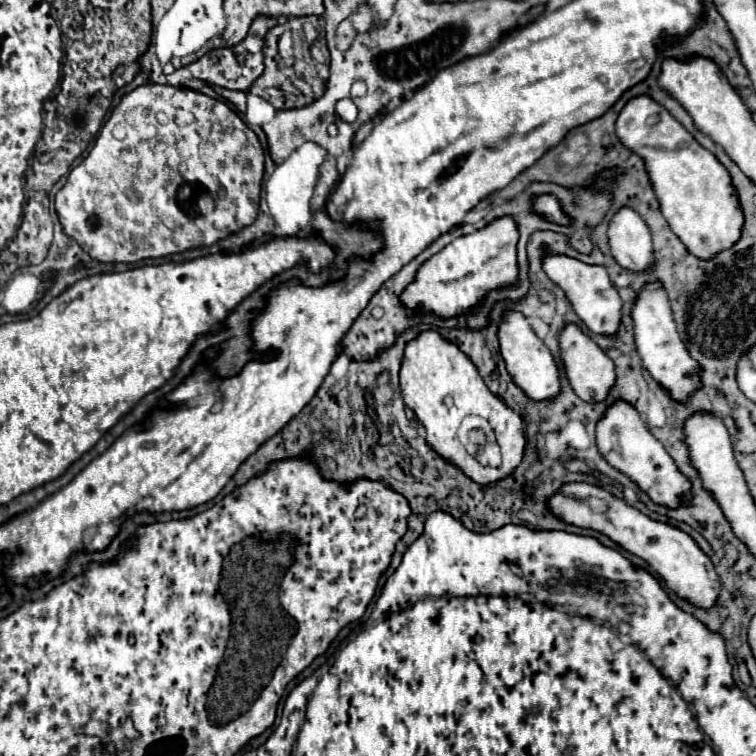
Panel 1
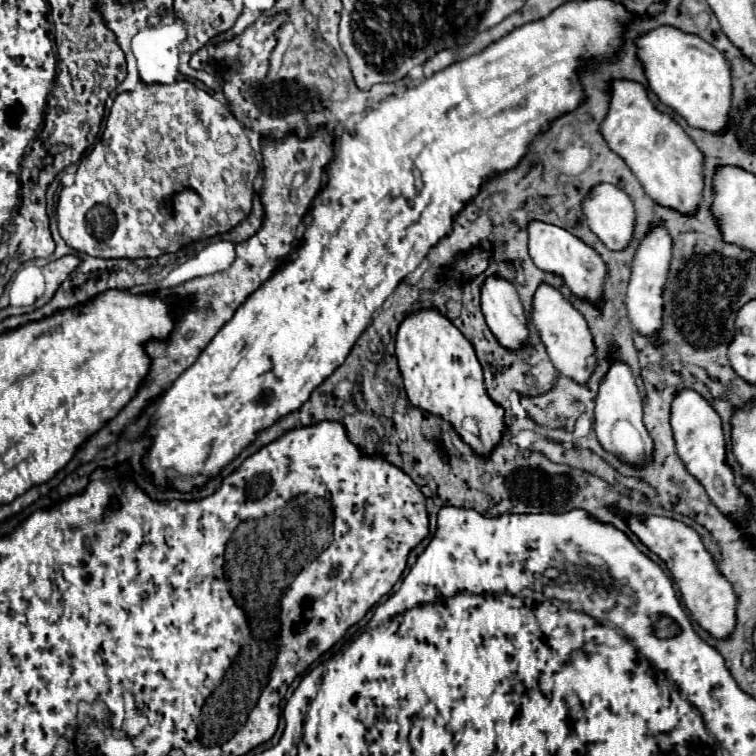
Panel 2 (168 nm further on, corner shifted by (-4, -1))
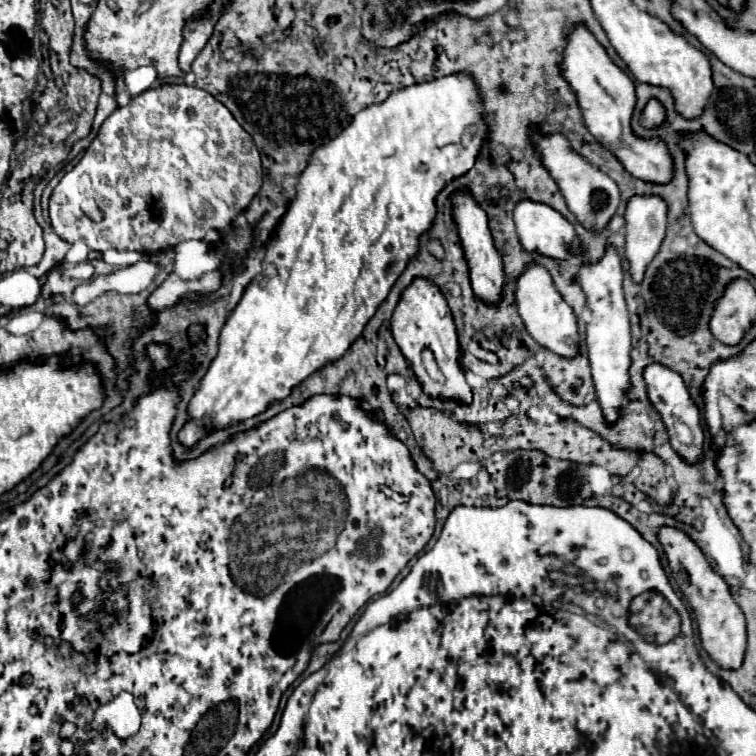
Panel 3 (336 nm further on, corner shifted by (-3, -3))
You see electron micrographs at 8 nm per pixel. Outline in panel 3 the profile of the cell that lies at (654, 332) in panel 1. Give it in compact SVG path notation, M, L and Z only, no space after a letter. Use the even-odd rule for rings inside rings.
M634 196L626 206L626 260L630 264L630 278L634 282L644 280L648 262L658 254L666 234L666 204L658 196Z

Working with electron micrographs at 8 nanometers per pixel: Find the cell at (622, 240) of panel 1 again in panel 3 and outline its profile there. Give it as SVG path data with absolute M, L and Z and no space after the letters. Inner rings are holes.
M530 132L530 136L534 140L534 146L540 148L542 156L544 156L544 166L548 168L550 176L558 182L560 190L564 192L566 204L574 212L578 222L596 234L602 232L604 228L608 228L612 216L616 214L616 210L620 206L620 190L618 190L616 182L610 176L606 176L604 172L600 172L598 168L594 168L586 158L576 154L570 148L570 142L562 134L536 136Z

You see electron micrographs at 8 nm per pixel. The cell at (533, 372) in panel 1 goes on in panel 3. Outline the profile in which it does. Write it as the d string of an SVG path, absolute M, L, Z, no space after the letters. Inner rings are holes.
M454 194L452 196L452 204L454 204L454 220L458 224L458 232L460 232L460 240L470 264L470 280L472 280L472 290L476 294L476 298L480 298L480 302L484 302L486 306L498 306L502 302L502 288L504 288L504 266L502 266L502 258L494 248L490 230L488 230L488 218L486 212L476 204L476 200L470 194Z

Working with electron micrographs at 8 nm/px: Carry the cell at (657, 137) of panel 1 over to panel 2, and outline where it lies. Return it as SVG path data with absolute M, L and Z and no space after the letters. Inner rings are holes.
M613 80L609 84L611 100L609 112L601 122L601 134L607 146L625 160L643 190L661 206L677 208L677 212L691 216L697 212L703 192L701 152L683 128L667 114L653 108L645 88L633 80Z

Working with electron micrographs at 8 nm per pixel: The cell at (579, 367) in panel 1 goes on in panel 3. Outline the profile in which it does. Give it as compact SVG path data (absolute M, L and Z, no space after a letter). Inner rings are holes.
M532 264L526 268L526 272L518 280L516 304L518 304L518 312L524 320L528 334L542 348L546 348L546 350L550 350L562 358L574 358L578 354L580 334L578 334L576 314L570 308L570 304L566 304L566 300L560 296L560 292L554 288L554 282L552 282L546 268L542 268L538 264Z

